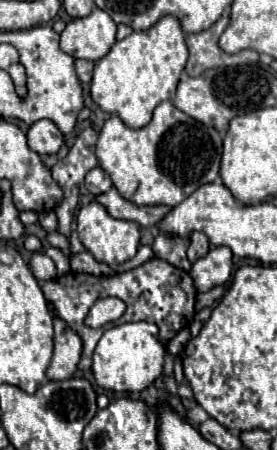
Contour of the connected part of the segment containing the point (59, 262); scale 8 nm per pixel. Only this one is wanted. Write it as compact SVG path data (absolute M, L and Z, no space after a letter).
M48 248L46 254L54 260L54 264L56 264L56 268L58 268L58 274L68 274L68 272L70 272L70 264L68 264L66 256L64 256L60 250L56 250L56 248Z

